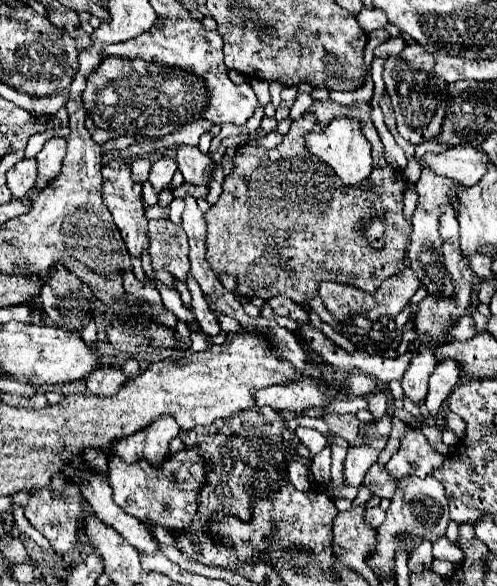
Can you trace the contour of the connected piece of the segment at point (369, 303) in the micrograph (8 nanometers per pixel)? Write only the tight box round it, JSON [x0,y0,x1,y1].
[317,264,421,322]

